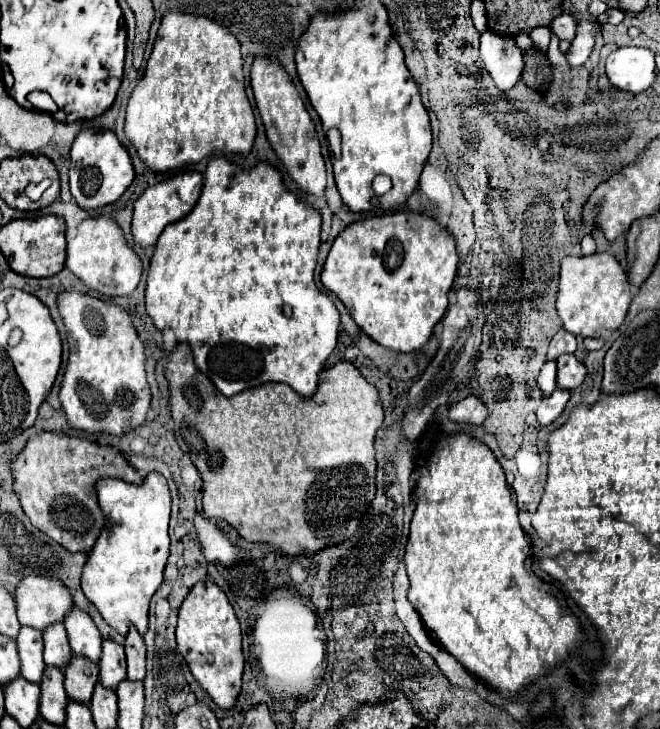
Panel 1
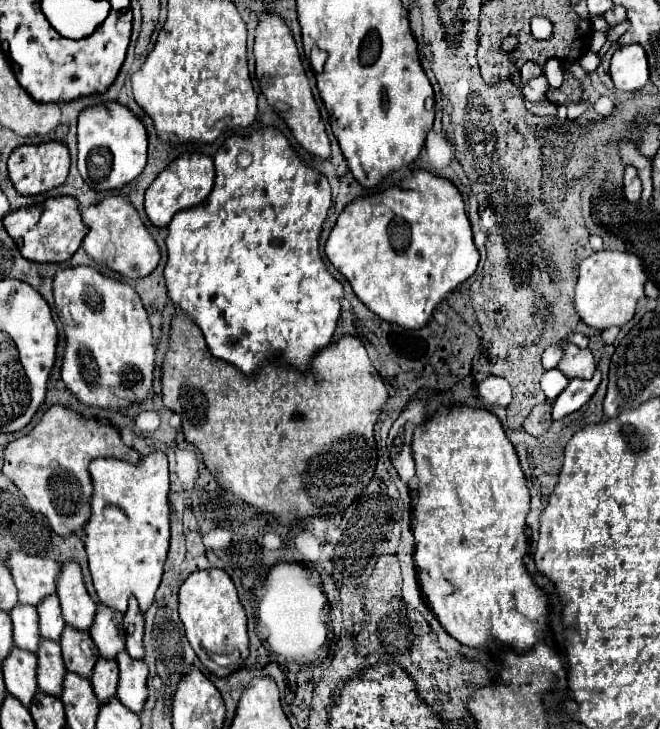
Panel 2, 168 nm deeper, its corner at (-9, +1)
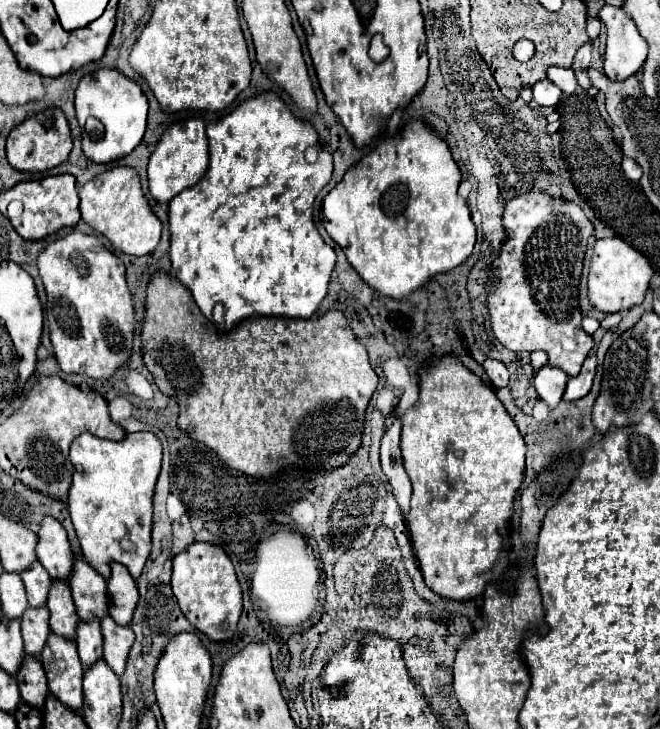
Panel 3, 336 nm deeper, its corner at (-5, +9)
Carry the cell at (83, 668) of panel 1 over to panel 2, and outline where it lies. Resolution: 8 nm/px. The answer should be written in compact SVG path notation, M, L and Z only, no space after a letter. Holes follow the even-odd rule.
M66 623L64 633L60 637L60 645L62 645L62 659L66 669L82 677L90 677L92 667L98 659L96 645L92 645L90 633L80 633Z

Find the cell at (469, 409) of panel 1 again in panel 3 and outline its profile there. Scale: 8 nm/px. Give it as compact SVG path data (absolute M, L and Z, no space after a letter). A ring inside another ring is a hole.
M486 359L482 363L482 367L484 367L484 371L494 387L506 387L508 385L508 369L504 367L504 363L500 363L496 359Z

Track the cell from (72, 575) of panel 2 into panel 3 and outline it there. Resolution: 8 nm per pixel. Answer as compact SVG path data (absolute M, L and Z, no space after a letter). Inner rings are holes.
M46 517L42 521L42 527L38 531L36 555L40 557L42 567L50 573L52 579L70 583L70 575L74 569L74 553L64 527L52 517Z

